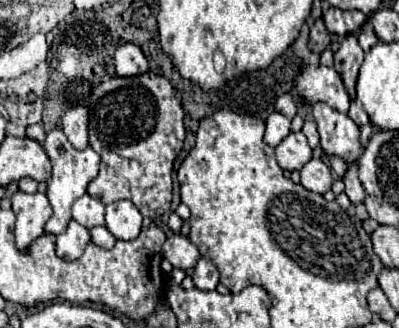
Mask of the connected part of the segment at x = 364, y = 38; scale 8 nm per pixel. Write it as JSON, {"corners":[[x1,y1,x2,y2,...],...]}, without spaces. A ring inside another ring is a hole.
{"corners":[[366,23,366,25,360,29,360,35,358,35,358,43,360,43,360,47,362,47,364,51,368,51,372,45,376,45,376,43,378,43,378,37,376,37,374,29,370,27,370,23]]}

